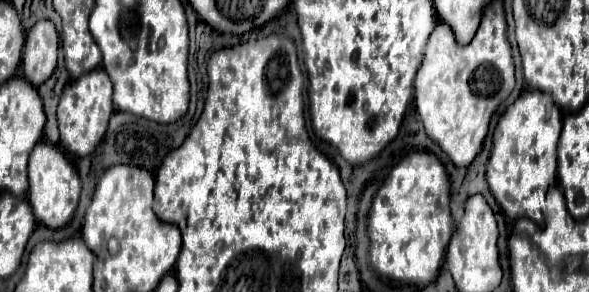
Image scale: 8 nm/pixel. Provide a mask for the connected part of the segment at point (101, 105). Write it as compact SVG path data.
M95 68L77 80L71 80L57 106L57 118L59 118L59 132L61 132L61 146L77 156L87 156L95 150L99 140L103 138L107 130L107 122L113 114L113 86L107 78L107 72L103 68Z

